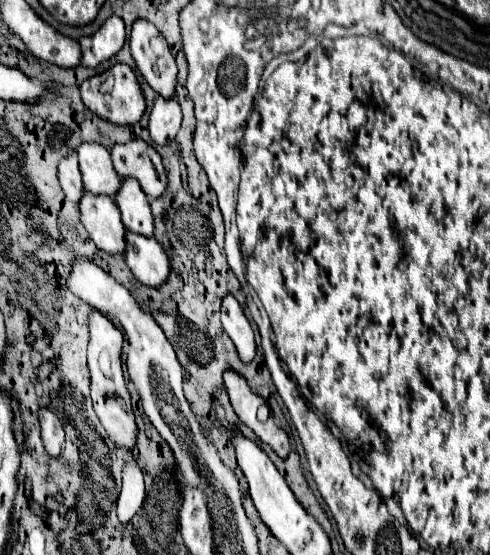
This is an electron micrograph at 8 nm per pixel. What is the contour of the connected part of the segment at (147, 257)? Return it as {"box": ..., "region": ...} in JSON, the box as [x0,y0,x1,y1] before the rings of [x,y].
{"box":[124,232,168,286],"region":[[[126,232],[124,260],[134,278],[146,286],[160,286],[168,276],[168,256],[164,248],[148,236]]]}

